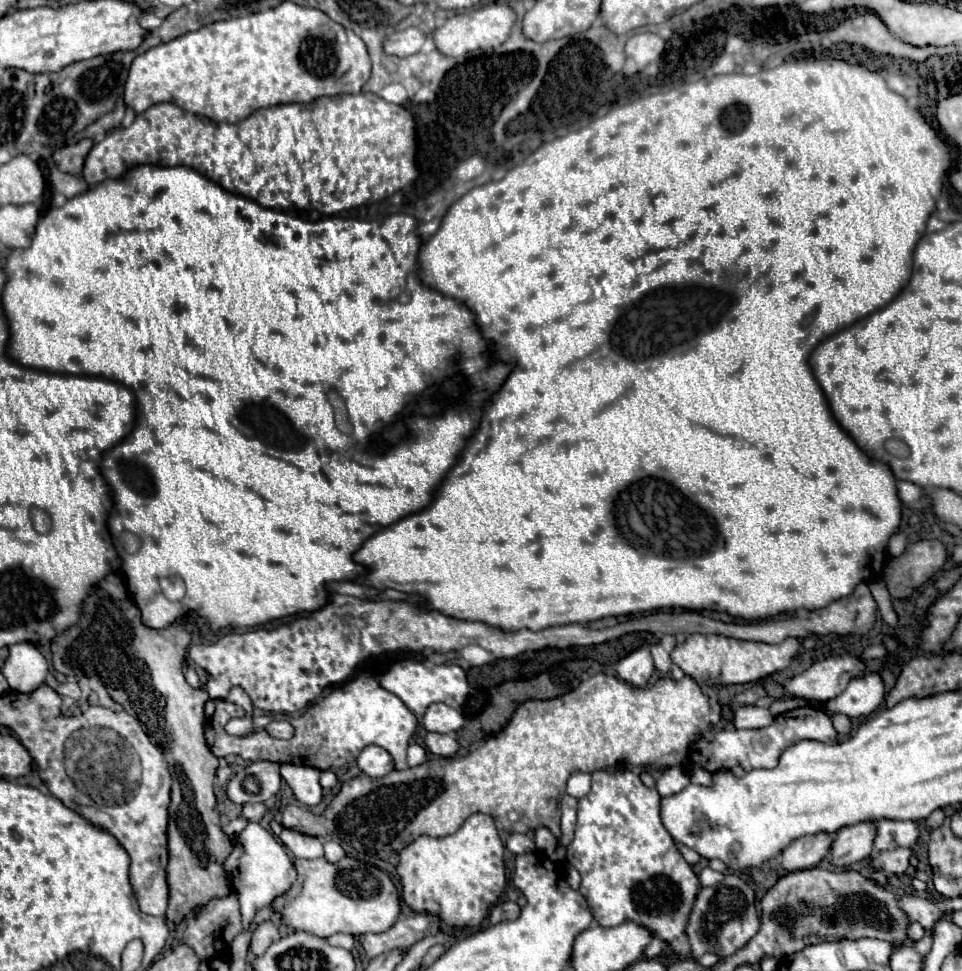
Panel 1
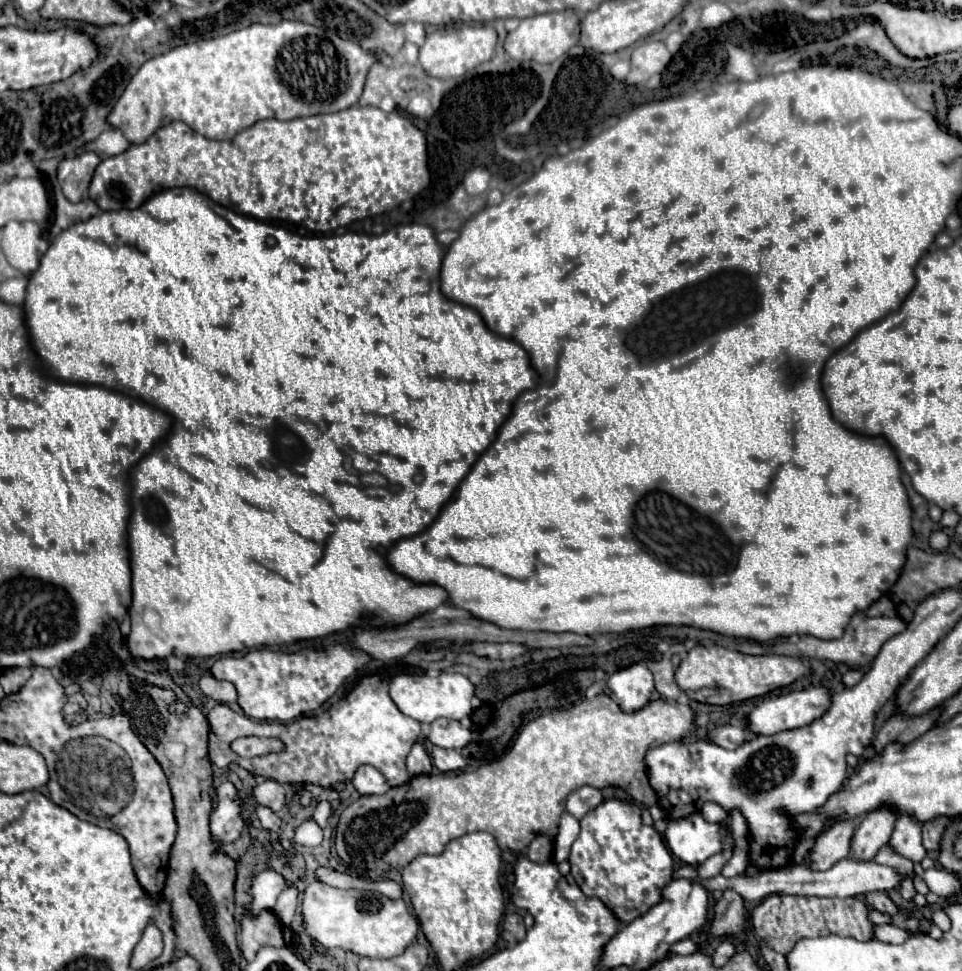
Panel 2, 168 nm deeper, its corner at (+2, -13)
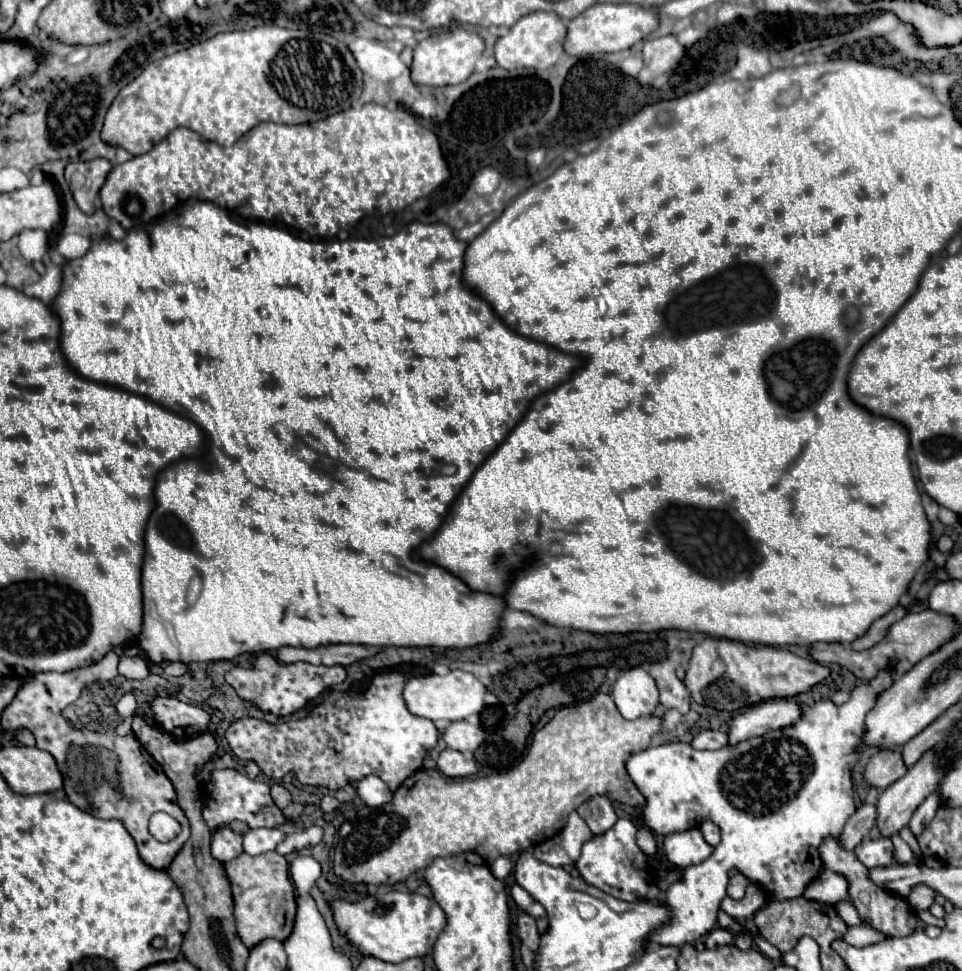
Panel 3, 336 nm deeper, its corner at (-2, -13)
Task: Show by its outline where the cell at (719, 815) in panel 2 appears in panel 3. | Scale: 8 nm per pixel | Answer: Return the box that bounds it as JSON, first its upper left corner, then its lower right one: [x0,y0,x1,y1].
[699,819,719,847]

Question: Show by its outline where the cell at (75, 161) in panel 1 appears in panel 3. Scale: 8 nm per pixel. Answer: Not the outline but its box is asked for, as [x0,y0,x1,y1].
[65,159,111,213]

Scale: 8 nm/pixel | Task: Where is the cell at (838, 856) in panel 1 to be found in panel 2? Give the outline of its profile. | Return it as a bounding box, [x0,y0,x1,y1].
[851,805,899,861]

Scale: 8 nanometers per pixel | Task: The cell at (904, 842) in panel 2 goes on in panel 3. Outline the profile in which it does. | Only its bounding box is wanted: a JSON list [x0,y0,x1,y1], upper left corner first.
[909,793,939,837]

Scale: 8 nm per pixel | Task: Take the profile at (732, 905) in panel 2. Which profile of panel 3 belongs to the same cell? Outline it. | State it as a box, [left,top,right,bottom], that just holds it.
[727,873,747,899]

